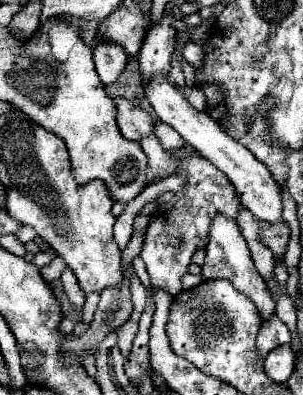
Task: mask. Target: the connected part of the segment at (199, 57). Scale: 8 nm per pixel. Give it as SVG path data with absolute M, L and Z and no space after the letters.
M188 42L188 45L182 49L182 55L184 55L184 59L186 59L186 61L196 69L196 71L200 71L204 59L202 46Z

